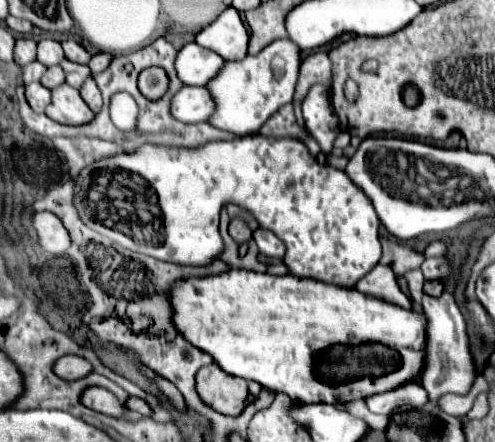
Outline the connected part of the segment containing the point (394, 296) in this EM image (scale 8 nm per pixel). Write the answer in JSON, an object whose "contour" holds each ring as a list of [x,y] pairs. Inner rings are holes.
{"contour":[[[377,265],[373,271],[369,271],[355,287],[357,291],[377,297],[385,303],[395,303],[401,309],[411,311],[411,301],[405,297],[405,293],[399,289],[397,281],[395,281],[395,273],[389,267]]]}

